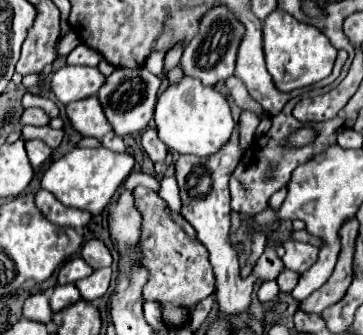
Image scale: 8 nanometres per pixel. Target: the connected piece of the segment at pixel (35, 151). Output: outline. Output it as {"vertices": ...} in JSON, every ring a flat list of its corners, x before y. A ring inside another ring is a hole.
{"vertices":[[30,140,30,142,26,142,26,152,28,152,30,164,32,164,34,168,38,168,42,162,46,162,46,160,50,158,52,148,46,146,46,144,40,142,40,140]]}

